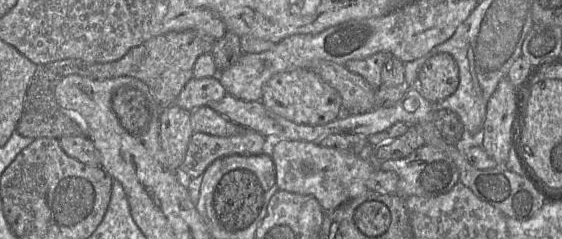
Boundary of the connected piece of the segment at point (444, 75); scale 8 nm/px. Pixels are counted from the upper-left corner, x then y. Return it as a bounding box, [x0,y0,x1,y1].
[418,53,459,104]

